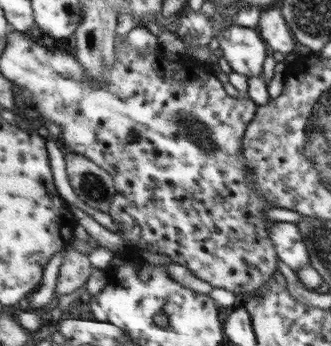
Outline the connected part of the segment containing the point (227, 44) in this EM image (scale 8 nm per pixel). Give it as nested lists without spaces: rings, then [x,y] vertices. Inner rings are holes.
[[[232,25],[219,30],[216,38],[220,43],[221,51],[223,51],[223,57],[228,61],[232,71],[248,78],[262,75],[265,58],[270,52],[269,47],[255,31],[255,28]]]

